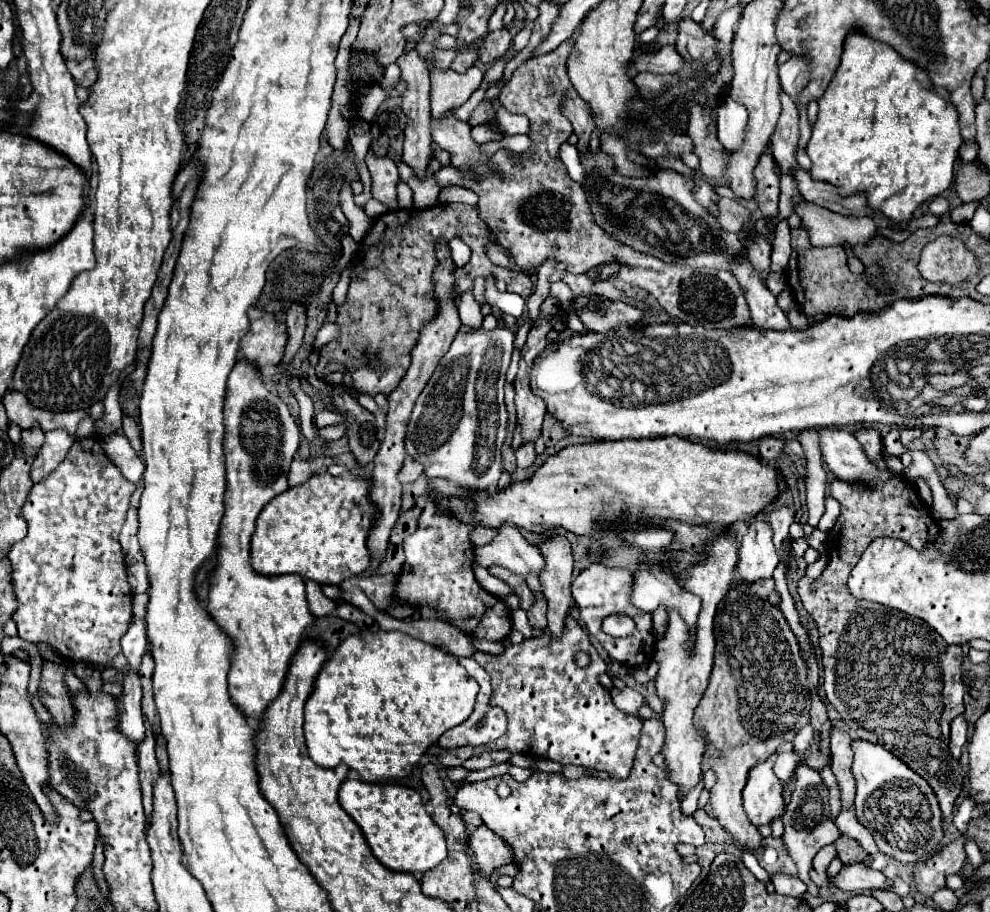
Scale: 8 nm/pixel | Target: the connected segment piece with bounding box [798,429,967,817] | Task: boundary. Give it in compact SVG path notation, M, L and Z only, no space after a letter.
M859 429L853 433L855 439L861 443L865 455L875 461L879 475L875 489L887 489L885 495L873 499L873 489L863 483L849 483L833 479L829 493L841 505L841 515L835 521L835 527L827 533L827 551L829 563L819 579L804 576L798 582L798 593L803 607L815 619L819 629L819 645L823 651L823 687L825 695L845 721L849 731L871 743L883 745L903 763L907 763L917 775L921 775L935 791L943 817L953 815L955 801L963 787L963 767L955 761L949 753L949 725L951 721L965 711L963 695L967 687L961 681L961 661L963 651L959 645L949 645L943 641L939 633L935 633L925 621L907 617L899 611L887 609L879 603L861 603L851 597L847 589L847 577L851 569L857 565L861 553L867 545L877 537L903 537L911 547L923 549L927 543L935 539L937 521L931 517L931 511L921 499L917 497L913 481L905 479L903 475L895 475L887 469L885 459L881 457L881 435L875 429Z

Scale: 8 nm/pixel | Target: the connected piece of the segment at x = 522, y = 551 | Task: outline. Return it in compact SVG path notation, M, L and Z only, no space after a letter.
M507 523L497 529L497 537L491 543L475 547L475 563L481 567L501 565L523 577L529 573L539 575L539 569L543 569L543 557L539 549L527 543L519 529Z

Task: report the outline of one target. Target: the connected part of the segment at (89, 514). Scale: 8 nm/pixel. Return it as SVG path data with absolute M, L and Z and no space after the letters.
M97 437L77 439L63 463L31 487L21 507L21 515L27 521L27 535L7 553L11 561L11 585L19 603L13 621L17 623L21 639L29 643L49 643L63 661L83 659L87 663L109 663L121 653L119 641L123 633L127 633L127 625L133 617L133 591L127 583L119 531L125 523L127 509L131 507L129 497L135 489L135 483L127 481L109 461Z

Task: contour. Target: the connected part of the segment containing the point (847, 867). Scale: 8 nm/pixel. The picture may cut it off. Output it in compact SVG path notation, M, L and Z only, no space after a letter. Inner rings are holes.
M845 863L841 871L831 877L827 875L831 887L839 891L867 891L867 889L887 889L885 875L881 871L873 871L863 863Z

